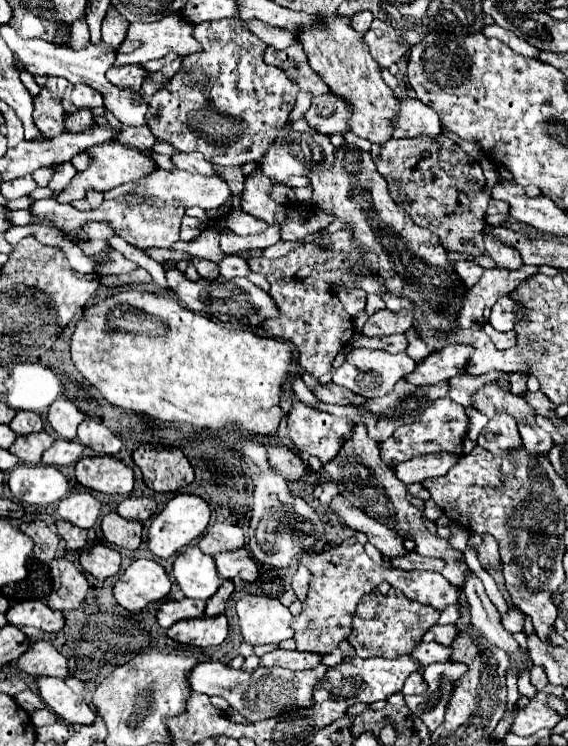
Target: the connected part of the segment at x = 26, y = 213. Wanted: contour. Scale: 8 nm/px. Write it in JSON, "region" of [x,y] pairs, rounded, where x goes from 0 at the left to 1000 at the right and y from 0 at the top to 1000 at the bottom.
{"region":[[[37,280],[37,283],[16,286],[16,294],[19,294],[23,299],[30,299],[30,302],[55,302],[58,294],[62,294],[62,288],[58,288],[55,280]]]}

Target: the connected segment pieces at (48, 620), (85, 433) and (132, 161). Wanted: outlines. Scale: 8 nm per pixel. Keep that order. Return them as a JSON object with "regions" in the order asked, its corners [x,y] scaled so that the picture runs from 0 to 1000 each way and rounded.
{"regions":[[[[76,806],[26,808],[23,814],[16,814],[9,827],[19,838],[30,838],[30,840],[55,838],[55,840],[69,840],[83,849],[104,849],[114,838],[111,822],[100,822],[100,819],[86,816]]],[[[150,562],[136,578],[139,594],[160,599],[174,610],[202,610],[213,602],[213,591],[178,567]]],[[[192,189],[192,192],[181,192],[181,194],[157,197],[153,205],[164,210],[160,224],[150,227],[150,229],[143,229],[143,232],[136,232],[136,235],[125,240],[125,245],[118,248],[118,253],[111,253],[111,256],[104,256],[104,259],[93,259],[86,251],[65,251],[51,264],[60,269],[93,265],[97,269],[104,269],[104,272],[125,272],[125,269],[132,269],[132,267],[150,267],[150,261],[153,261],[157,256],[178,256],[178,259],[185,259],[185,256],[192,256],[192,253],[199,253],[199,251],[210,251],[210,248],[220,248],[220,245],[227,245],[227,243],[259,237],[262,229],[276,227],[276,221],[273,221],[273,216],[269,216],[266,210],[252,208],[252,205],[241,202],[241,200],[217,197],[217,194],[206,192],[206,189]]]]}

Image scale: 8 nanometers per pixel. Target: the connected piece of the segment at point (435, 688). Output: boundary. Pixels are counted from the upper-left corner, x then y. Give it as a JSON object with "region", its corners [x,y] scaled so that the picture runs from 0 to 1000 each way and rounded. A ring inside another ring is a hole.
{"region":[[[762,889],[752,891],[745,899],[745,908],[752,913],[752,926],[741,932],[720,932],[717,948],[745,964],[745,969],[762,977],[769,977],[783,958],[783,945],[790,945],[790,929],[798,929],[798,913],[805,908],[815,908],[826,902],[822,891],[812,889]]]}

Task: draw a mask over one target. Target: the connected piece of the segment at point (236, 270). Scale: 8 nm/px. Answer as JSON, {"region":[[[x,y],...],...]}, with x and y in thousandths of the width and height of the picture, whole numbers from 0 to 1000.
{"region":[[[400,342],[396,347],[389,347],[382,353],[389,371],[396,374],[414,374],[414,371],[435,371],[438,369],[438,358],[435,350],[417,345],[417,342]]]}

